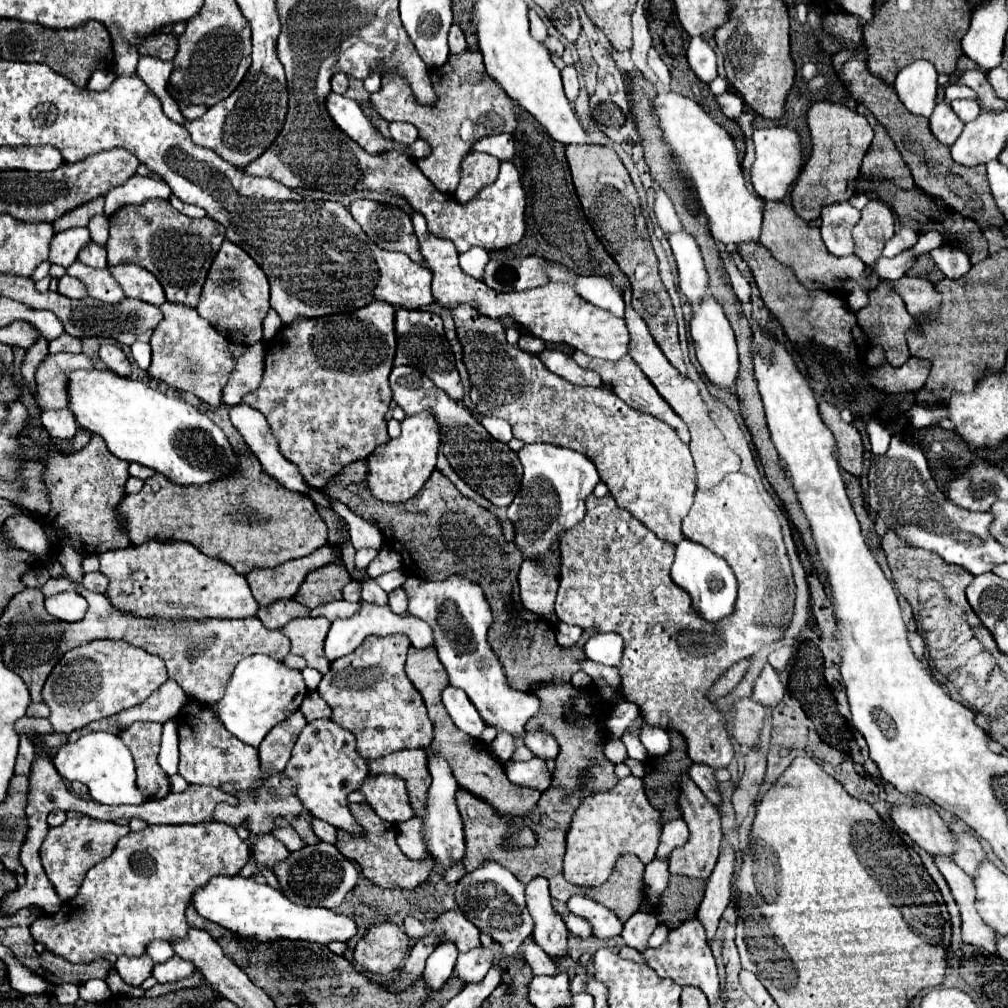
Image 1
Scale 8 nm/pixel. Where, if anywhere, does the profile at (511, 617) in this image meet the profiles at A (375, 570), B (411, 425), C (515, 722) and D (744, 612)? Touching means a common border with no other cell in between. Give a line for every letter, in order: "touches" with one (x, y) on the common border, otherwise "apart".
A: touches (398, 552)
B: touches (386, 501)
C: touches (489, 626)
D: touches (592, 627)

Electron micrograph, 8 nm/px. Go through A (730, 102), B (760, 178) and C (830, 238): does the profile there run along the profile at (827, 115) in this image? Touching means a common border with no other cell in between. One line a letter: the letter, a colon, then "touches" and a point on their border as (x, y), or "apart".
A: apart
B: touches (797, 178)
C: touches (831, 204)

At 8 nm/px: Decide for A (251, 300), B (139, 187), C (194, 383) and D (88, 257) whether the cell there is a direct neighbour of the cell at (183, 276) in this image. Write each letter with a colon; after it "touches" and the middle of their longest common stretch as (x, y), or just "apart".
A: touches (207, 273)
B: touches (138, 204)
C: touches (181, 304)
D: touches (106, 255)

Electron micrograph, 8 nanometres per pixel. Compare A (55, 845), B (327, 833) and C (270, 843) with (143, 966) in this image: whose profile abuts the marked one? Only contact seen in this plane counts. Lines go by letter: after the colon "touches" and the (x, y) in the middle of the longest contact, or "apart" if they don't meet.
A: apart
B: apart
C: apart

